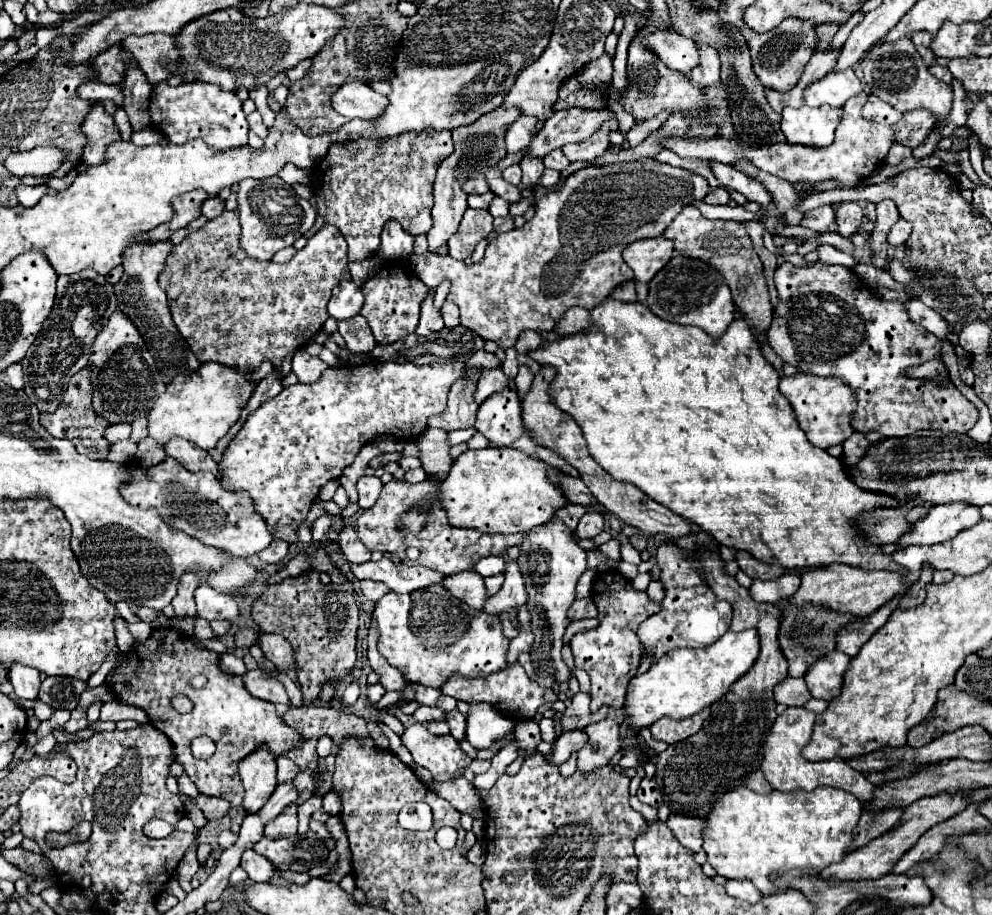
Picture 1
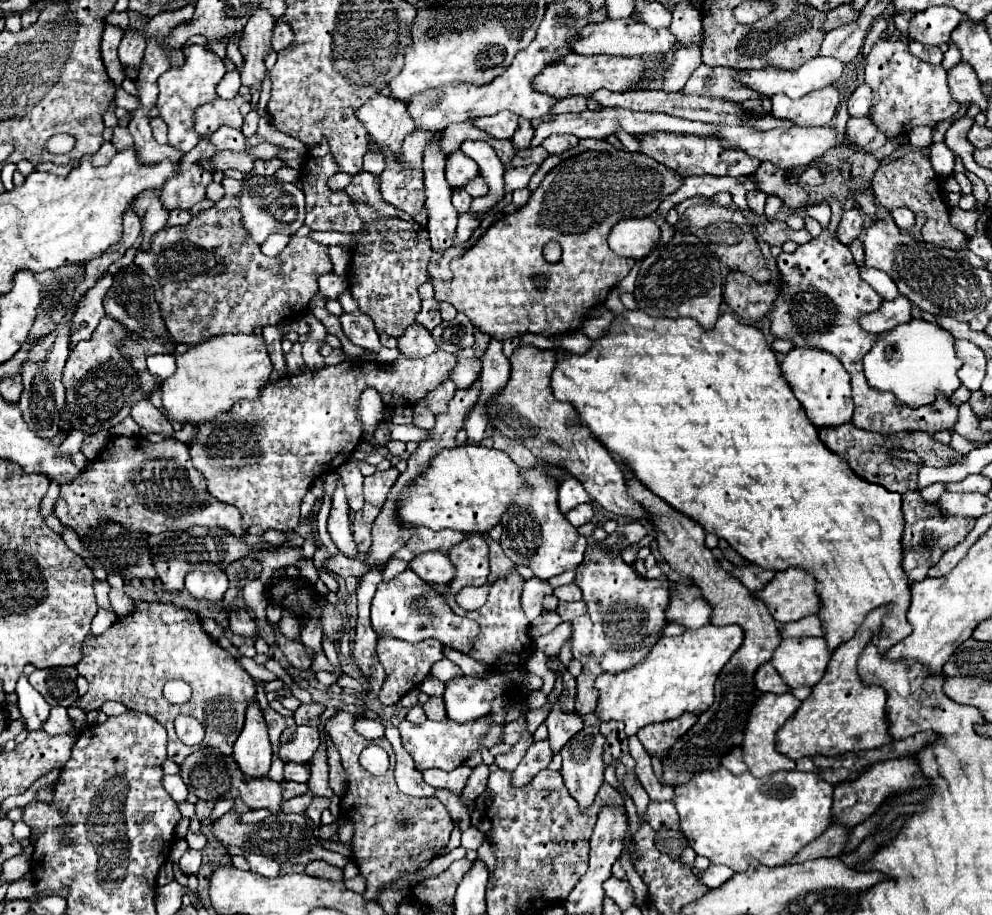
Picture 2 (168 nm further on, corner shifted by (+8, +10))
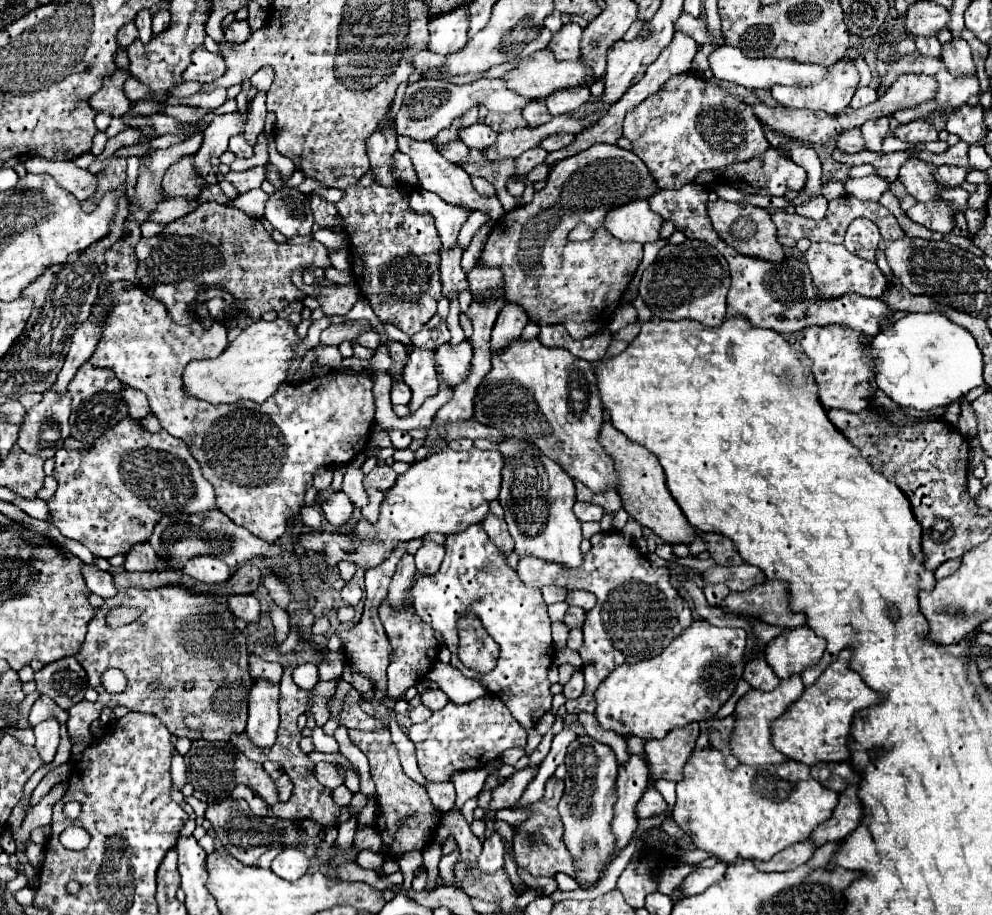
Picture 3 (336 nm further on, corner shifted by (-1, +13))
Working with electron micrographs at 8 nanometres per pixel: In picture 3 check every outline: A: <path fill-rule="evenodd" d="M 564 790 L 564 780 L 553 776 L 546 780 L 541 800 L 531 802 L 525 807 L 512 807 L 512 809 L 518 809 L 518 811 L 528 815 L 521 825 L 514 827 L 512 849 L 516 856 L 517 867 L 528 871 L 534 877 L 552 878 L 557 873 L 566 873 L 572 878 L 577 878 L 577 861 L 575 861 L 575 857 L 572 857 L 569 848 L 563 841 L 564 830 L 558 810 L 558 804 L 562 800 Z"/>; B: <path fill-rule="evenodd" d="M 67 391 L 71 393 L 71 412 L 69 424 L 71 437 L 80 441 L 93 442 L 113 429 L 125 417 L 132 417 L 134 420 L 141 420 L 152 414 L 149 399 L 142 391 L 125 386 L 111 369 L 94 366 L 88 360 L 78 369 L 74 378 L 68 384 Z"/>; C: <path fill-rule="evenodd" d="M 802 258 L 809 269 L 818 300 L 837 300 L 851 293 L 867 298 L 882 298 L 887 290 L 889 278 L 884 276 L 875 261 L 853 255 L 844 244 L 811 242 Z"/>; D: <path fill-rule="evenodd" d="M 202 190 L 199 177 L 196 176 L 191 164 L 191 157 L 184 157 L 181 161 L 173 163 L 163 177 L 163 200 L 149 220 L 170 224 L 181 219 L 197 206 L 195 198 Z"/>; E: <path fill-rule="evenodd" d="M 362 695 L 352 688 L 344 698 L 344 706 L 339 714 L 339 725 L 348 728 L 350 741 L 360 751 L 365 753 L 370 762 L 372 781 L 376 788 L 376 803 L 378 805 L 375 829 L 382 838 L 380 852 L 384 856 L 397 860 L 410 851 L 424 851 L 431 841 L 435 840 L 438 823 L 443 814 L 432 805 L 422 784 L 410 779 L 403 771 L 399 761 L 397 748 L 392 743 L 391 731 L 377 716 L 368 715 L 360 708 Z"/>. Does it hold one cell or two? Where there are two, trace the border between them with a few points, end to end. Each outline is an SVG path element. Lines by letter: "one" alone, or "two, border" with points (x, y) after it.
A: one
B: two, border (125, 386), (122, 389), (122, 397), (129, 415)
C: one
D: two, border (163, 200), (175, 198), (194, 200)
E: two, border (386, 728), (376, 730), (348, 729)

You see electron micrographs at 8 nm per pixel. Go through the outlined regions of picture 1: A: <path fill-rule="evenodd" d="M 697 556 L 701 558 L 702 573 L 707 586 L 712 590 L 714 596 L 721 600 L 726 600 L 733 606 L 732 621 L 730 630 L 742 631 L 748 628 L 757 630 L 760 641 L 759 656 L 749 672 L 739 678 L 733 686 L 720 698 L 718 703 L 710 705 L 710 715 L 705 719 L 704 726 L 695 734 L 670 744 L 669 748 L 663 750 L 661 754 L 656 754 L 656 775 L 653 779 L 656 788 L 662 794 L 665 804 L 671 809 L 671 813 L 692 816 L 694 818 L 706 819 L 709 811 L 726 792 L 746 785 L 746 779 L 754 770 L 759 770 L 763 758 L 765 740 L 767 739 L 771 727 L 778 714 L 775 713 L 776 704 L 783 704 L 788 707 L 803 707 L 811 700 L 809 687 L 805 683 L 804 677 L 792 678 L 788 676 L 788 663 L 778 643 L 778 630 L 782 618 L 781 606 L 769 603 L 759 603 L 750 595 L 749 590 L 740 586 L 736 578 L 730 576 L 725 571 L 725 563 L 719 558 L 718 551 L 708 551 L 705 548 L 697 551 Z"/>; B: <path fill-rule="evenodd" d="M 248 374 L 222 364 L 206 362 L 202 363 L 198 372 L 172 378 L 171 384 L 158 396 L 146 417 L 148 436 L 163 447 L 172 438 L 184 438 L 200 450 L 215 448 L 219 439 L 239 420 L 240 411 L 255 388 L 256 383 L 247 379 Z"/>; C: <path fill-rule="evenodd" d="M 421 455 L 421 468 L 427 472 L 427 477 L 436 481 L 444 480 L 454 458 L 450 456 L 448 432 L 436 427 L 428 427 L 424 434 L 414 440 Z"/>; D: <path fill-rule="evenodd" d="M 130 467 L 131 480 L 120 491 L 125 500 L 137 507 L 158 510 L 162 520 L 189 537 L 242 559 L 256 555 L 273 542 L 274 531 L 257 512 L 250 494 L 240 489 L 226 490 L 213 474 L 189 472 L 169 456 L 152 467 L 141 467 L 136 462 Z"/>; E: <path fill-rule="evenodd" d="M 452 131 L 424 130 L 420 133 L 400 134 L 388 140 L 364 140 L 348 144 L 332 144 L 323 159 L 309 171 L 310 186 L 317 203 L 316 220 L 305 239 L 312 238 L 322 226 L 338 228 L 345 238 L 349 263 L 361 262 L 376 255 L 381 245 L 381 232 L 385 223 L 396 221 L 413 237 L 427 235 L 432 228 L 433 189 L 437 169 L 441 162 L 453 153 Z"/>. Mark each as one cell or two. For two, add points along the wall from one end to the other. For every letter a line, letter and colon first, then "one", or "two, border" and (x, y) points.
A: two, border (788, 676), (773, 690), (773, 699), (776, 703)
B: one
C: one
D: one
E: one

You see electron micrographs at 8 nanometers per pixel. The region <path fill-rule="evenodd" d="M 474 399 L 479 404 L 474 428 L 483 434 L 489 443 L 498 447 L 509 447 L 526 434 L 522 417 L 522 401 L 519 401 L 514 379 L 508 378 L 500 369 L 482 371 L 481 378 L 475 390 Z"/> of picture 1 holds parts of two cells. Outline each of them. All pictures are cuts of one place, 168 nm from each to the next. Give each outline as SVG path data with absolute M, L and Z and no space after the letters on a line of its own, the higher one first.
M500 368L482 371L474 394L475 402L480 405L490 396L500 394L500 391L509 387L509 380L510 378Z
M514 379L509 387L487 398L479 405L474 428L483 434L489 443L509 447L526 434L522 417L522 401L519 401Z

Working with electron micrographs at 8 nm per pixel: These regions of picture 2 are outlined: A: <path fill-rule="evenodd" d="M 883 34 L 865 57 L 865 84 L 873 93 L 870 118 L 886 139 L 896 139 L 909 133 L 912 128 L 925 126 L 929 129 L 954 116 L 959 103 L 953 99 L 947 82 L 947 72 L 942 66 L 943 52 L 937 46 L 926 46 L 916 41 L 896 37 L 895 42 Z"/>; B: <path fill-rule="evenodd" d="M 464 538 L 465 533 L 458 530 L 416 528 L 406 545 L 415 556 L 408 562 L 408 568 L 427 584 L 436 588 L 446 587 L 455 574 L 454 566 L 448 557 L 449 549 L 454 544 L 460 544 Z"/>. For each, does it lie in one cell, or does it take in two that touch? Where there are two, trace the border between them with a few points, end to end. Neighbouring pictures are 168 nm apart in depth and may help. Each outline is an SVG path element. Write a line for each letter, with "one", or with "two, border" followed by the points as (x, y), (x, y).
A: two, border (908, 41), (908, 49), (918, 58), (941, 65)
B: two, border (447, 555), (440, 551), (429, 550), (415, 556)

